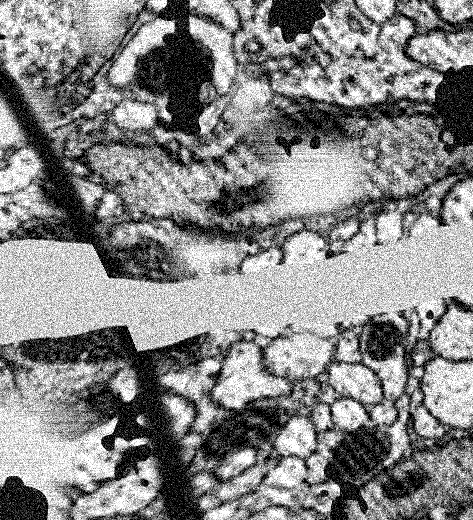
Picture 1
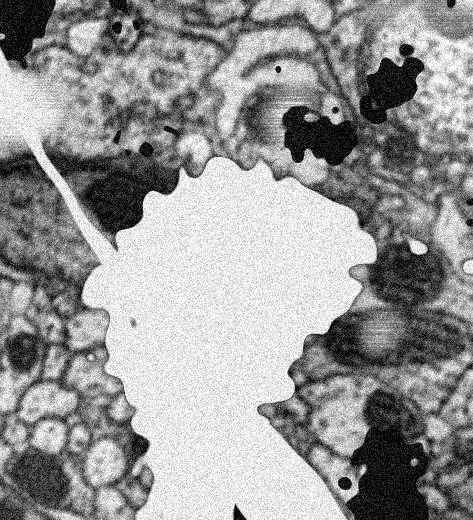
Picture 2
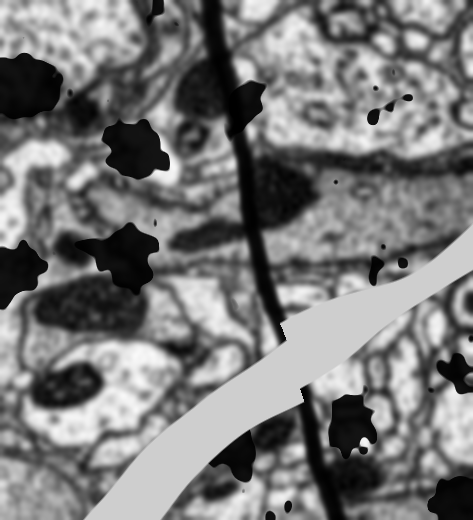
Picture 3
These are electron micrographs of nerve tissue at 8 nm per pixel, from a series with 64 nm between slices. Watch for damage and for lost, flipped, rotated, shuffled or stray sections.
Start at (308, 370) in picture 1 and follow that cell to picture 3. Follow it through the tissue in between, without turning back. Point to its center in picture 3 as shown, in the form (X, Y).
(340, 381)

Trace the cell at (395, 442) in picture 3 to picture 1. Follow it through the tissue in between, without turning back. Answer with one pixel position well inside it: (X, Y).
(380, 414)

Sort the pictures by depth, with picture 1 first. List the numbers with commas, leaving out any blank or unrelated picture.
1, 2, 3

